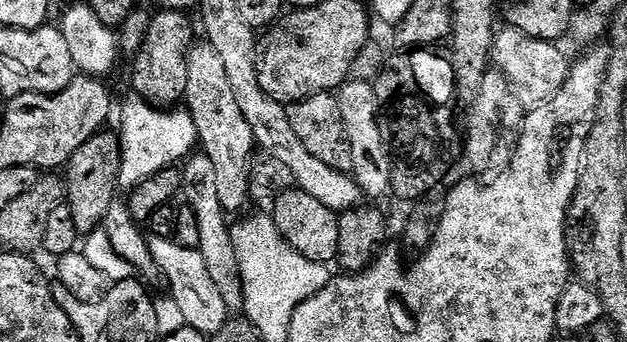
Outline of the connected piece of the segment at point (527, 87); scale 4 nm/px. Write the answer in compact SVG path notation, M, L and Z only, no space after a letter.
M506 25L503 28L494 37L493 66L507 76L515 91L527 100L534 99L535 104L544 103L557 95L566 84L572 66L571 60L566 60L565 53L558 48L561 46L557 42L528 37L528 33L520 33L516 27Z

